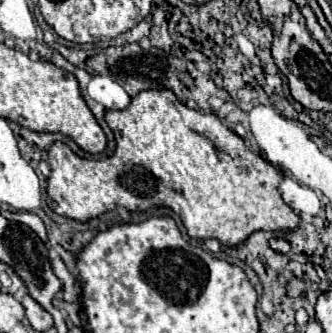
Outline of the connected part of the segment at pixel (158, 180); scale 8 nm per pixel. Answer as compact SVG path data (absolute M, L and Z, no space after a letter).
M144 90L140 92L138 96L132 98L130 106L126 110L108 110L106 112L106 122L112 124L112 132L114 132L114 138L116 138L116 152L106 158L106 160L84 160L80 156L76 156L74 152L68 152L68 150L60 150L60 142L54 142L52 148L48 150L48 164L52 168L52 174L48 178L48 198L52 202L56 202L56 206L52 206L52 210L60 216L66 216L66 218L72 218L72 220L78 220L78 222L88 222L92 218L98 218L100 214L104 212L110 212L110 210L116 210L118 206L124 206L128 210L148 210L148 208L170 208L174 214L180 216L186 232L190 238L196 238L196 240L208 240L208 238L216 238L220 240L224 246L238 246L242 242L246 242L246 238L258 230L276 230L276 232L290 232L298 226L300 222L300 216L282 200L280 196L280 182L282 182L282 172L272 166L270 162L266 162L260 154L254 154L246 144L244 140L234 134L228 126L224 126L220 122L220 118L216 114L206 114L202 110L194 110L194 108L188 108L184 102L180 102L176 98L176 94L172 90Z

